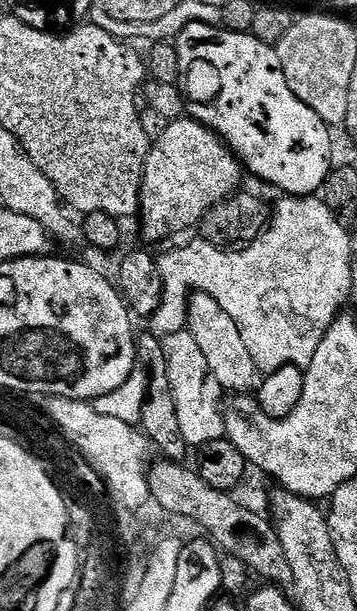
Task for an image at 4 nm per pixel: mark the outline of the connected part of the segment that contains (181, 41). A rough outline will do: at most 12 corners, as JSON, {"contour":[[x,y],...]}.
{"contour":[[188,23],[188,114],[248,174],[316,196],[330,124],[276,46]]}

